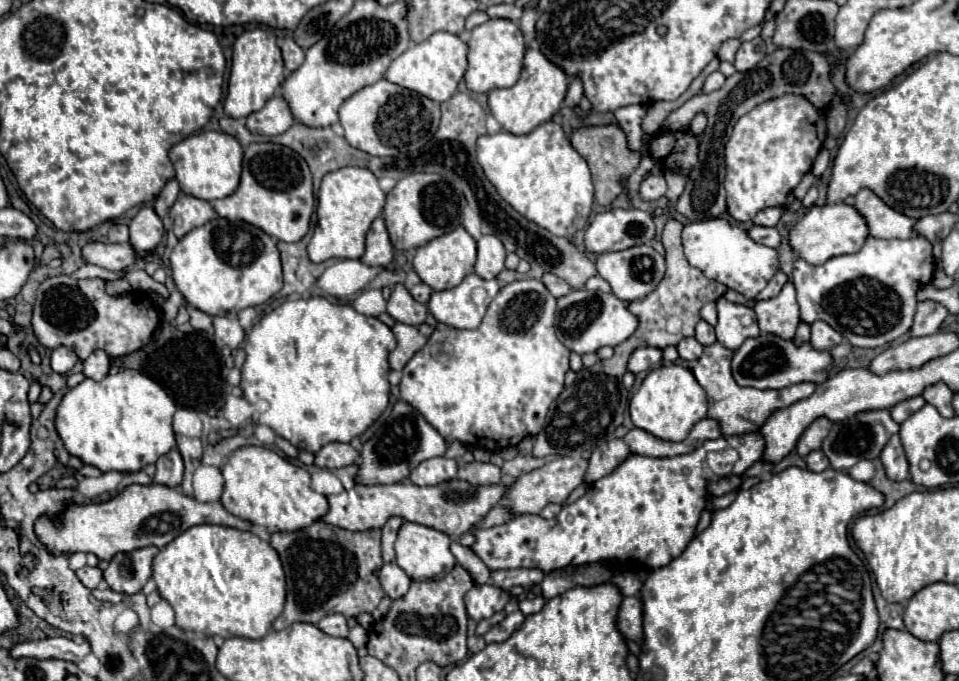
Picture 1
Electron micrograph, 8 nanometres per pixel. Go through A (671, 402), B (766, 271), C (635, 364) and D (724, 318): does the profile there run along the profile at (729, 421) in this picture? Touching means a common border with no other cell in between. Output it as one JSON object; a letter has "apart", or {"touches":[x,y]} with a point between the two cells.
{"A":{"touches":[702,389]},"B":"apart","C":"apart","D":{"touches":[725,346]}}

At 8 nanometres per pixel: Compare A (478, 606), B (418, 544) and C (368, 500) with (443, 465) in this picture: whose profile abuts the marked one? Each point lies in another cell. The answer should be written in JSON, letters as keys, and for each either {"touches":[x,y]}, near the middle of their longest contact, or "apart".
{"A":"apart","B":"apart","C":{"touches":[430,484]}}

